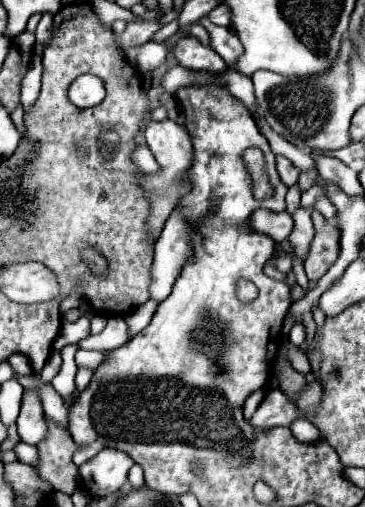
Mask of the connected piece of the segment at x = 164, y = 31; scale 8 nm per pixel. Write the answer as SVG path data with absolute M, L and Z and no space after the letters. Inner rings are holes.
M178 18L174 19L172 22L164 25L159 31L157 31L153 36L151 41L163 42L172 35L174 35L179 29Z

